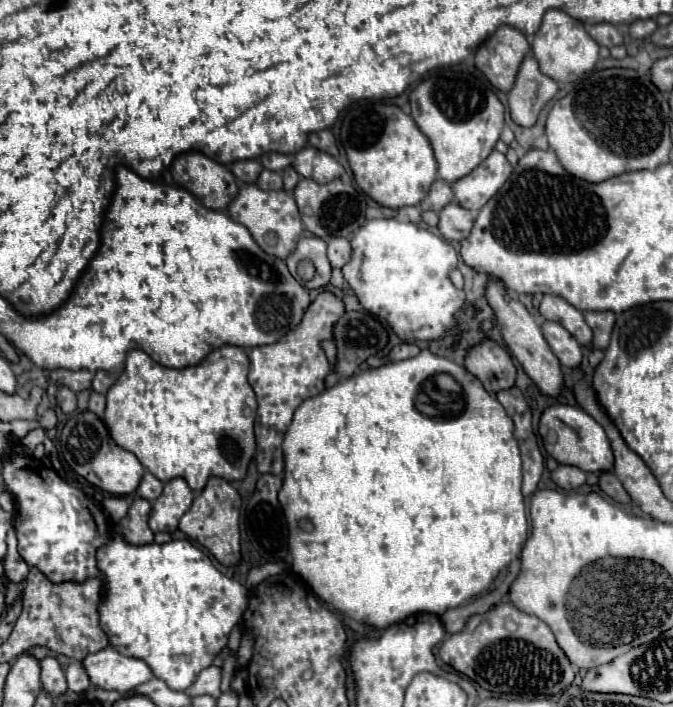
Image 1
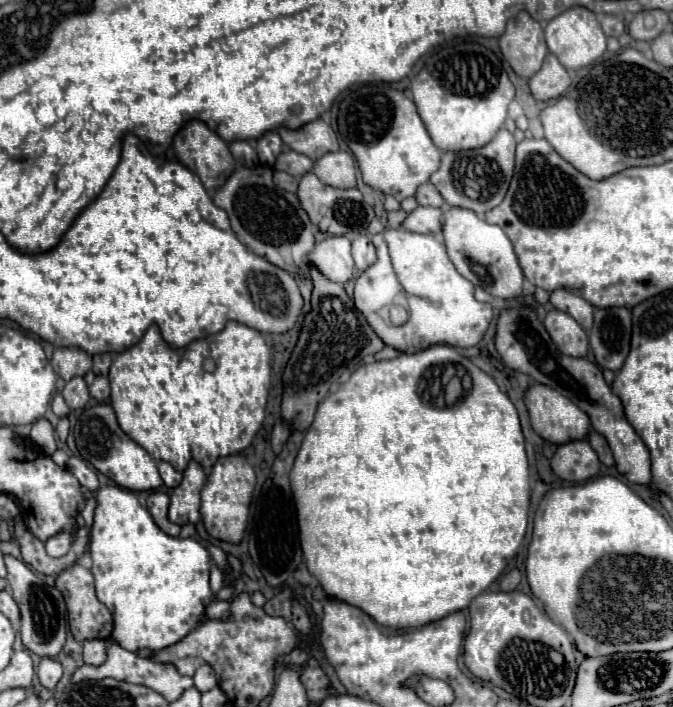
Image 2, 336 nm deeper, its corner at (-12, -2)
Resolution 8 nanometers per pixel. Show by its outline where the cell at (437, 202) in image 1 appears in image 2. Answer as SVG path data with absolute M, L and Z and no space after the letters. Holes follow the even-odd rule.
M426 182L418 188L416 200L418 200L420 206L438 206L438 208L444 206L444 200L442 200L440 192L436 192L436 186L430 184L430 182Z

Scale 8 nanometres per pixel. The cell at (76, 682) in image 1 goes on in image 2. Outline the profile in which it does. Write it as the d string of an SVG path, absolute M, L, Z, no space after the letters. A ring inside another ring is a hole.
M88 640L84 642L84 662L90 666L100 666L106 660L106 642Z

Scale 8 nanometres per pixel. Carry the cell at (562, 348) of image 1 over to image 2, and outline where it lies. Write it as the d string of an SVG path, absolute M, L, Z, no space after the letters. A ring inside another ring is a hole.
M550 310L544 320L544 326L546 326L552 342L560 348L560 352L564 352L568 356L586 356L588 354L588 334L566 312Z

